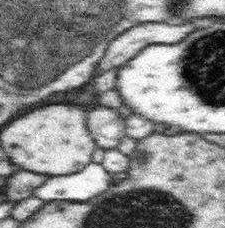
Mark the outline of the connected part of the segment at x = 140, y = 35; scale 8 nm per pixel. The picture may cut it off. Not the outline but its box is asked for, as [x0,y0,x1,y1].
[97,20,193,74]

